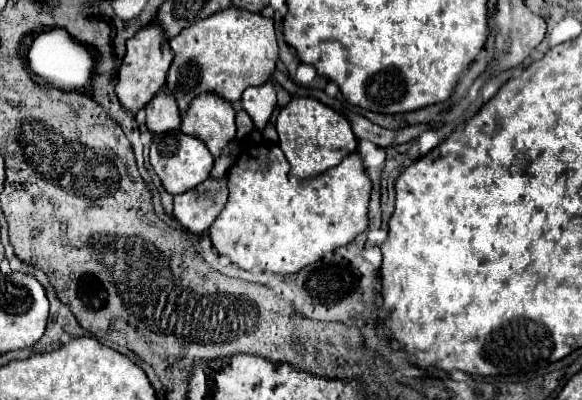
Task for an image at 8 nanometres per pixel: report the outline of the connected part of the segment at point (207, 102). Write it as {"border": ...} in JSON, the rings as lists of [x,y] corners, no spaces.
{"border":[[[211,92],[199,94],[189,104],[189,110],[181,114],[181,130],[185,134],[201,138],[207,144],[207,148],[211,150],[211,154],[219,156],[221,150],[227,146],[227,142],[231,142],[235,138],[235,114],[237,114],[235,108],[231,104],[227,104],[227,100],[223,100],[221,96],[215,96]]]}

